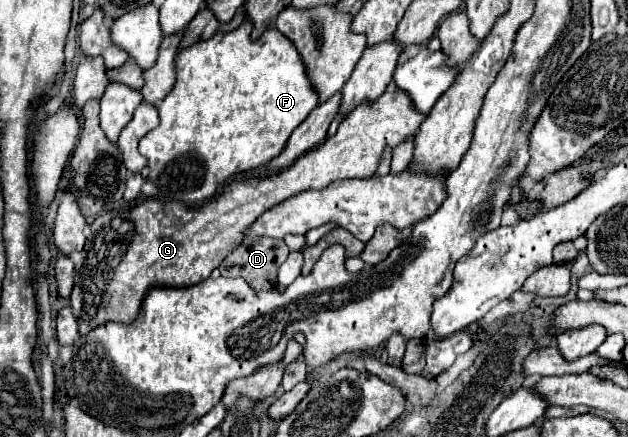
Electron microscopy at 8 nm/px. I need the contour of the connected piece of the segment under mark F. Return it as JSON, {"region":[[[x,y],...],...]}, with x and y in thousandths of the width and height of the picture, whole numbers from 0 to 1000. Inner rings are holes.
{"region":[[[389,48],[379,66],[373,66],[366,76],[341,76],[341,85],[334,85],[331,94],[315,94],[312,103],[303,103],[283,121],[283,130],[280,130],[280,190],[277,190],[274,208],[261,222],[261,231],[252,240],[255,286],[248,295],[242,295],[239,304],[232,304],[223,323],[223,350],[236,364],[236,387],[239,387],[236,410],[255,432],[258,446],[283,455],[290,465],[318,465],[318,460],[341,451],[341,442],[347,442],[347,432],[354,432],[354,423],[360,414],[382,405],[382,400],[389,400],[408,382],[420,382],[430,364],[443,359],[446,346],[452,341],[452,332],[459,327],[459,314],[465,309],[465,300],[506,240],[506,213],[497,199],[490,167],[487,167],[487,153],[478,135],[478,121],[471,117],[465,94],[459,85],[452,85],[443,66],[424,66],[417,76],[417,85],[408,94],[398,85],[398,76],[401,76],[401,48]]]}

